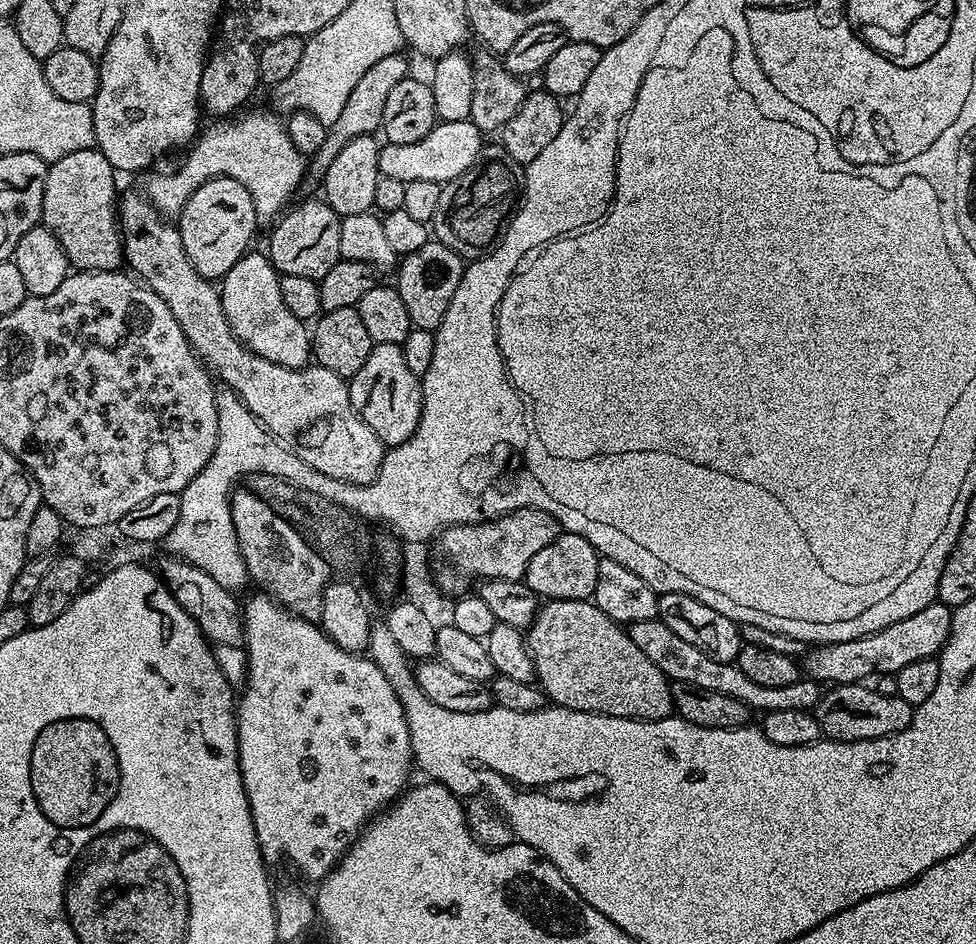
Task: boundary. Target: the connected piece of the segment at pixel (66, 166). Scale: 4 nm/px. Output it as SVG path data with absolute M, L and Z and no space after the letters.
M93 146L74 150L48 165L42 194L42 224L58 238L73 269L85 272L115 272L124 260L124 245L118 223L117 173Z

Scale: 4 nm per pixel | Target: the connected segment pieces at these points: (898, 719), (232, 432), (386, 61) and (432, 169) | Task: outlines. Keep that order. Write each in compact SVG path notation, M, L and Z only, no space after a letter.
M838 684L829 687L821 695L814 709L816 720L820 723L821 733L829 740L841 740L842 742L854 742L855 740L877 740L878 738L897 736L912 721L913 705L907 704L900 696L887 696L878 694L875 687L864 684Z
M228 388L217 393L219 436L215 452L208 465L179 493L178 522L162 546L169 555L196 565L224 588L238 592L244 584L249 583L250 577L234 533L230 507L231 493L237 485L236 478L245 478L252 473L272 474L308 490L308 484L304 484L304 468L312 467L294 454L292 449L281 444L247 406L240 408L243 403L236 404L239 398L232 400L234 395L235 392L228 396Z
M404 54L387 56L382 58L382 62L374 62L366 74L362 74L362 79L355 84L354 90L350 90L350 98L346 98L346 106L342 106L342 114L334 118L334 122L328 125L326 142L322 142L322 150L318 150L310 160L310 172L316 178L323 178L330 162L338 158L338 152L346 142L354 142L354 138L359 136L370 136L379 133L384 127L384 115L386 114L386 98L390 95L390 90L398 86L409 75L408 60Z
M469 118L462 122L440 122L418 142L409 144L385 143L380 150L380 175L383 178L410 182L438 182L442 186L471 168L482 155L482 133Z

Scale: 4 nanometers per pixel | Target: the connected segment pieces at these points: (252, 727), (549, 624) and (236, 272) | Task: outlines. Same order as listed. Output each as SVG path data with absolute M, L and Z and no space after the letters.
M259 594L243 601L242 615L246 651L248 658L247 681L238 696L236 705L236 741L238 742L238 762L242 774L242 786L246 790L246 798L250 806L250 814L256 831L256 841L260 853L264 855L264 863L273 866L285 856L304 876L309 876L313 882L319 882L339 864L345 852L351 848L357 836L364 831L366 825L381 810L387 809L405 791L409 783L408 771L413 771L414 757L408 719L404 713L402 702L390 686L386 674L367 655L358 652L347 652L324 633L324 629L311 620L304 620L281 608L271 596Z
M544 600L537 607L534 622L526 629L526 643L535 679L553 705L627 720L661 720L673 715L673 685L668 677L634 646L627 631L592 600Z
M263 251L245 252L244 256L238 258L238 262L234 262L234 266L219 281L218 291L222 310L226 314L228 325L232 328L232 335L257 356L266 358L271 364L281 364L287 368L303 368L309 363L312 350L310 328L305 321L294 318L294 314L286 310L286 302L282 302L280 277L281 273L277 272L276 267Z

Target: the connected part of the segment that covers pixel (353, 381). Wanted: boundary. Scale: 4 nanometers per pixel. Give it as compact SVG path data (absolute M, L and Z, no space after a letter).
M373 344L370 358L362 362L362 370L348 381L348 393L353 410L386 446L401 444L414 434L422 414L421 377L406 366L404 349L398 344Z

